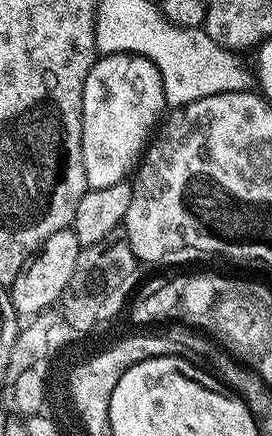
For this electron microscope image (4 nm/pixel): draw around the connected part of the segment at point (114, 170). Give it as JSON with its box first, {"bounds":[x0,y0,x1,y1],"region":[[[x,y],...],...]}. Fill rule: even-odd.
{"bounds":[82,53,167,189],"region":[[[129,53],[95,58],[82,94],[82,160],[87,188],[108,189],[137,168],[167,107],[162,74],[150,59]]]}

